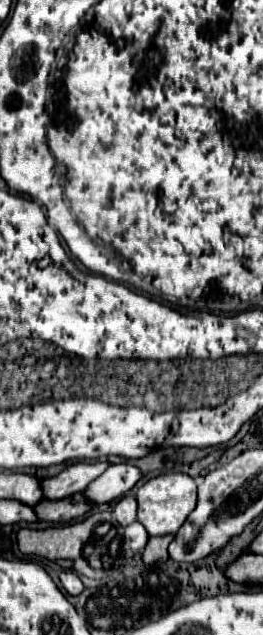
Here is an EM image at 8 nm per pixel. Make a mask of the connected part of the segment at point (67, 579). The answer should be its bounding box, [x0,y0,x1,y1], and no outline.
[60,571,84,595]

